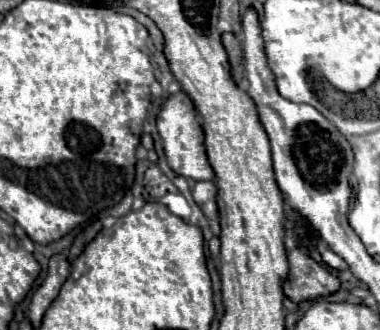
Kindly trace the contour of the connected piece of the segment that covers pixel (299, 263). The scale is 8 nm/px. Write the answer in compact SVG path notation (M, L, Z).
M298 248L288 252L288 262L290 274L284 282L284 294L288 300L300 304L304 300L314 300L338 292L340 280L310 256L302 254Z

